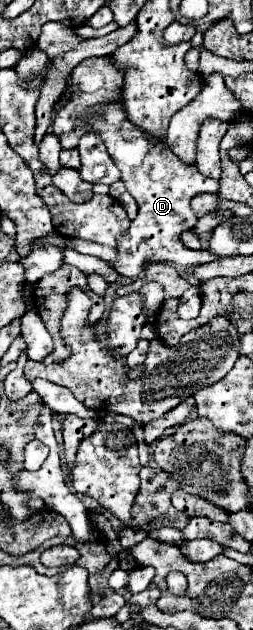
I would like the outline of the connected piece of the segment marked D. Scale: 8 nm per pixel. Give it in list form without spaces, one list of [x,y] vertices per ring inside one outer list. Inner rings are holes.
[[[86,58],[82,60],[70,74],[72,88],[76,88],[76,96],[58,110],[52,132],[60,138],[62,148],[76,148],[80,136],[84,132],[100,132],[104,136],[104,144],[108,148],[110,158],[122,172],[122,180],[126,190],[134,196],[138,204],[138,216],[132,220],[128,232],[120,236],[116,250],[118,262],[112,266],[118,274],[134,278],[140,276],[146,264],[152,262],[176,262],[180,266],[192,266],[210,262],[210,256],[162,256],[164,252],[172,250],[170,254],[178,252],[180,248],[180,234],[184,230],[192,230],[196,224],[196,214],[190,208],[192,196],[198,190],[218,190],[218,180],[202,176],[194,166],[186,166],[180,158],[166,146],[150,142],[140,128],[136,128],[128,118],[120,112],[120,104],[116,104],[116,96],[120,96],[120,72],[108,64],[108,58]]]

